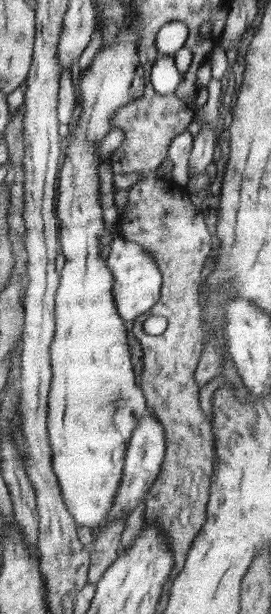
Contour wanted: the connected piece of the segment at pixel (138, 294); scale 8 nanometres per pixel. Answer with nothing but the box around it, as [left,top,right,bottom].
[107,236,162,322]

